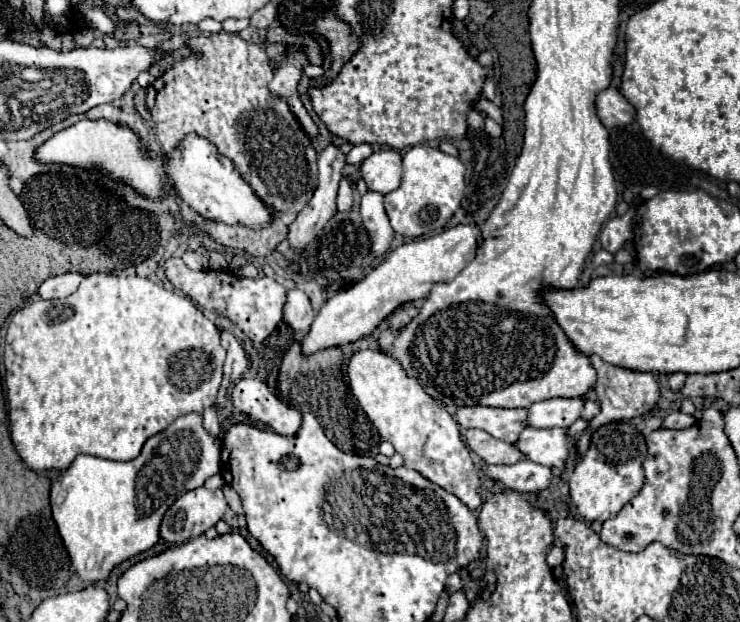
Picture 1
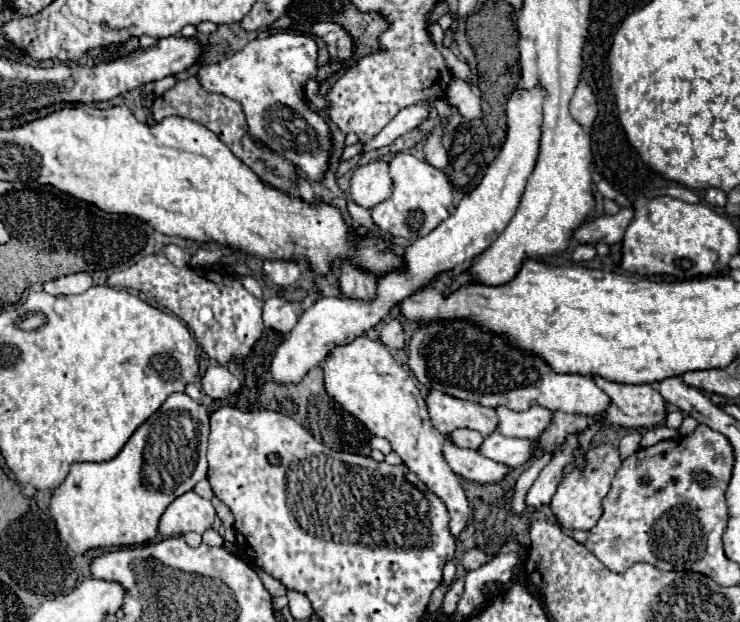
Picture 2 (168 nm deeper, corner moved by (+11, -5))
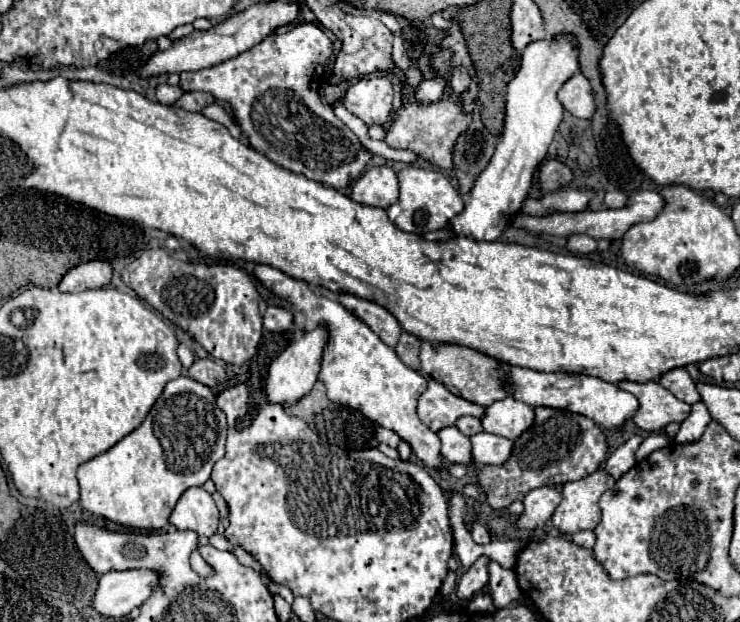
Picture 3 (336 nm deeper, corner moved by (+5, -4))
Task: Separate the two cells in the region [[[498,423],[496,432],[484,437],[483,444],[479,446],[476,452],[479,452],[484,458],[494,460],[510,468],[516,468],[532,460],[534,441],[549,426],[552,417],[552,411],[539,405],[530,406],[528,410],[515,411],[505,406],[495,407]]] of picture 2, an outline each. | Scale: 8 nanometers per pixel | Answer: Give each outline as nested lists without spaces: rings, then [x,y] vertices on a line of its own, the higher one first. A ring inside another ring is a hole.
[[[539,405],[515,411],[505,406],[495,407],[498,423],[496,432],[502,436],[535,441],[549,426],[552,411]]]
[[[492,432],[483,438],[483,444],[476,452],[484,458],[494,460],[510,468],[516,468],[532,460],[534,441],[521,438],[502,436],[499,432]]]

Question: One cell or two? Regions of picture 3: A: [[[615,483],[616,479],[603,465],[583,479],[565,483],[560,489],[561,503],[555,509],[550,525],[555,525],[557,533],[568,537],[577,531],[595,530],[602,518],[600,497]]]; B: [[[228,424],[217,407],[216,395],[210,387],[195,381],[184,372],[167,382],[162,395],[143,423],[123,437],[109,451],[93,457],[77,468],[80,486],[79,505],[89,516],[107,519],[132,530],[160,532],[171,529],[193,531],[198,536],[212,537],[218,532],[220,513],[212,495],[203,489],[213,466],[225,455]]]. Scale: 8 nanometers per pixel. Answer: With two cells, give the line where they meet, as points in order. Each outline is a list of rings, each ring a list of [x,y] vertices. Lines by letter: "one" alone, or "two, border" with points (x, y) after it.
A: one
B: two, border (201, 486), (191, 486), (176, 501), (168, 517), (170, 526)

